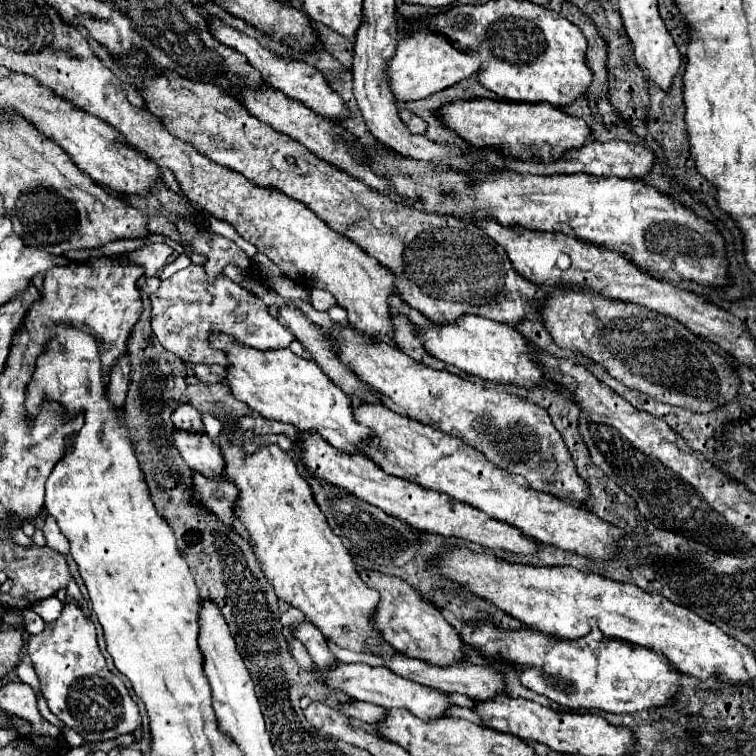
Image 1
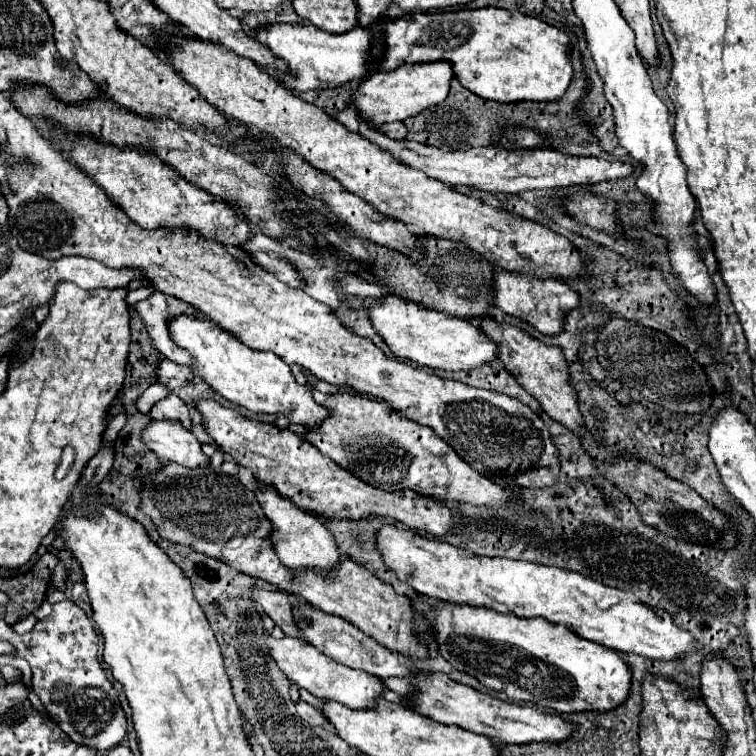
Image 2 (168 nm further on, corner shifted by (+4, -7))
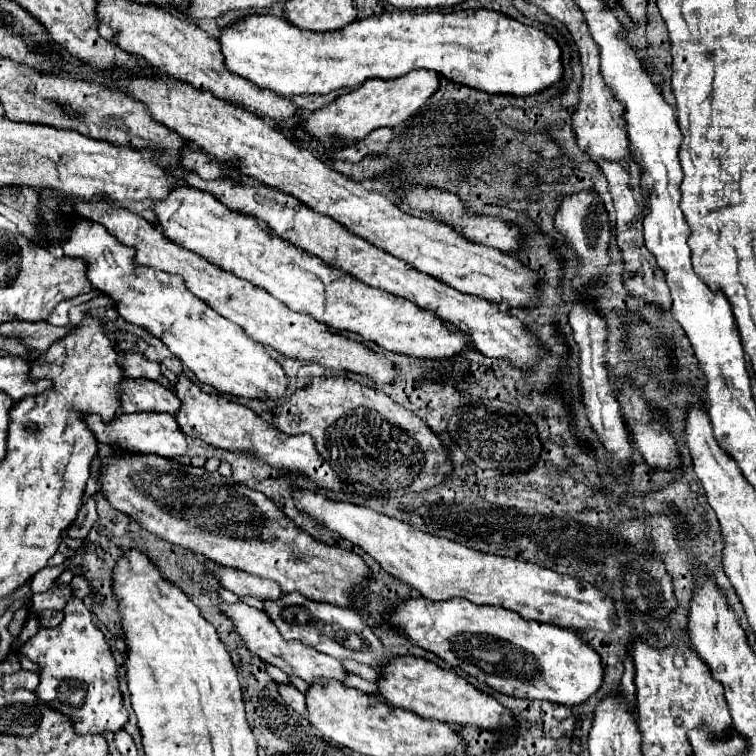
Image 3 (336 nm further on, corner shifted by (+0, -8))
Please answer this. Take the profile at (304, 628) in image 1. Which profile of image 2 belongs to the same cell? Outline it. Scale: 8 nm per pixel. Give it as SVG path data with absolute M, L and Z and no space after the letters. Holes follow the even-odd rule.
M258 585L252 589L252 597L264 609L264 613L284 631L284 635L302 639L302 633L298 633L298 627L294 627L294 615L286 593L266 591L262 585Z

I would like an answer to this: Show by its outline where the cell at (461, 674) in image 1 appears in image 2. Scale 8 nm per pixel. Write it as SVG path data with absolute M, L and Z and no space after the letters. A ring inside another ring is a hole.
M294 607L294 619L296 619L296 625L300 627L306 643L314 645L316 649L320 649L322 653L326 653L328 657L332 657L334 661L338 661L350 669L362 669L362 671L378 675L382 679L388 679L388 677L414 679L416 677L416 673L412 669L404 667L404 663L398 659L398 655L394 651L390 653L390 649L378 645L374 639L364 635L360 629L356 629L352 623L348 623L336 615L328 615L314 607Z

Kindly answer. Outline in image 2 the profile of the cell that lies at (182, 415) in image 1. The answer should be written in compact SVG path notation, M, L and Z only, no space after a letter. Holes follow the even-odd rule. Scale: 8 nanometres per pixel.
M170 393L162 401L158 401L150 409L150 417L162 419L162 421L180 421L186 429L192 427L192 415L190 415L186 403L178 395L174 395L174 393Z

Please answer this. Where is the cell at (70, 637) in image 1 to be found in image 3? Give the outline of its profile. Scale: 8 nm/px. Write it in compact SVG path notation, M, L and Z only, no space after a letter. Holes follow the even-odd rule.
M72 598L64 606L64 622L58 628L40 628L20 654L42 668L36 694L48 706L68 714L78 734L118 732L128 722L128 712L118 688L118 672L104 634L94 626L84 600Z

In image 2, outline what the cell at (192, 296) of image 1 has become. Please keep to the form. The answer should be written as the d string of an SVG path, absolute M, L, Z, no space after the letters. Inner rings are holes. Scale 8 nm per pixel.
M154 291L144 301L138 301L136 309L138 309L140 317L144 319L144 325L152 337L154 347L166 359L170 359L178 365L192 367L194 357L190 357L186 353L186 349L176 347L174 341L170 339L170 321L172 321L172 317L178 317L178 315L194 315L198 319L206 319L206 317L202 317L198 313L198 309L186 305L186 301L178 301L176 297L170 297L166 293L158 293L158 291Z

